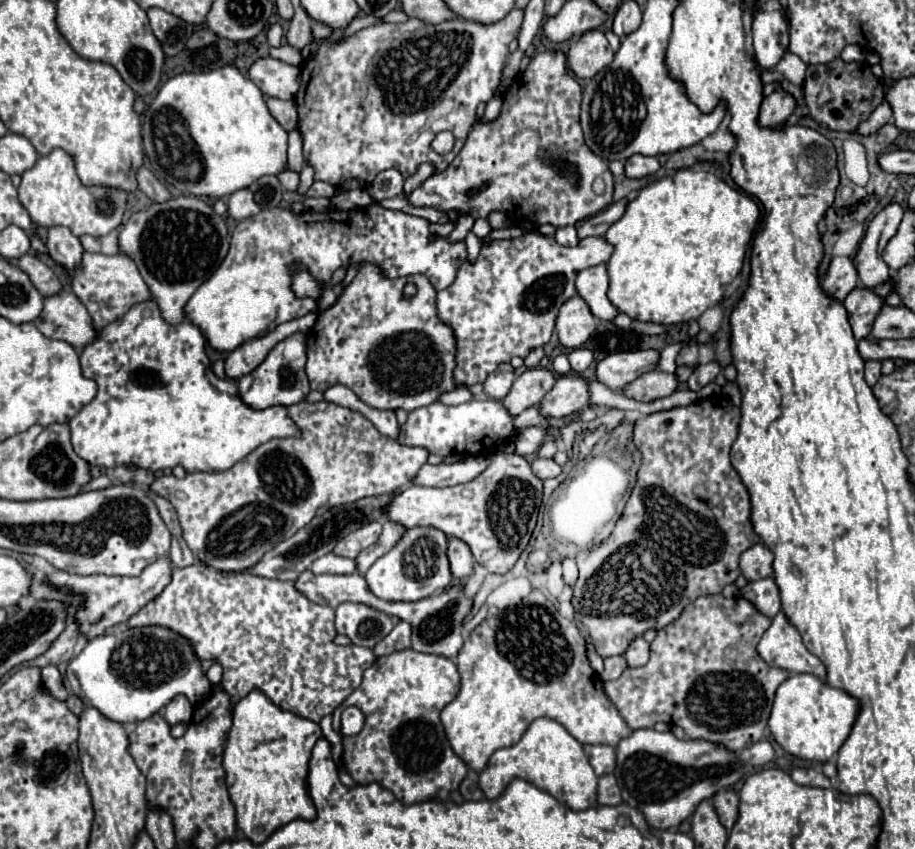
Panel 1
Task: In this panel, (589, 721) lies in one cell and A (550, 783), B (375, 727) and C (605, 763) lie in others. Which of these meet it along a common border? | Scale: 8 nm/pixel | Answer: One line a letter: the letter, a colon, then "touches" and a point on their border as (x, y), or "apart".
A: touches (525, 731)
B: touches (442, 723)
C: touches (599, 744)

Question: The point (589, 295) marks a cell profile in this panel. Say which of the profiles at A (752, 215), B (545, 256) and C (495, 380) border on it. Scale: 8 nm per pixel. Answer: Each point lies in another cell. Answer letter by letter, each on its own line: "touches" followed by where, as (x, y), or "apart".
A: touches (607, 290)
B: touches (584, 269)
C: apart

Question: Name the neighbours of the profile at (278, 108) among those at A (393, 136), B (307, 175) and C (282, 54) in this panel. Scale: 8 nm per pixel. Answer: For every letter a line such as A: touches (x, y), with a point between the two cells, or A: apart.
A: touches (297, 113)
B: apart
C: apart

